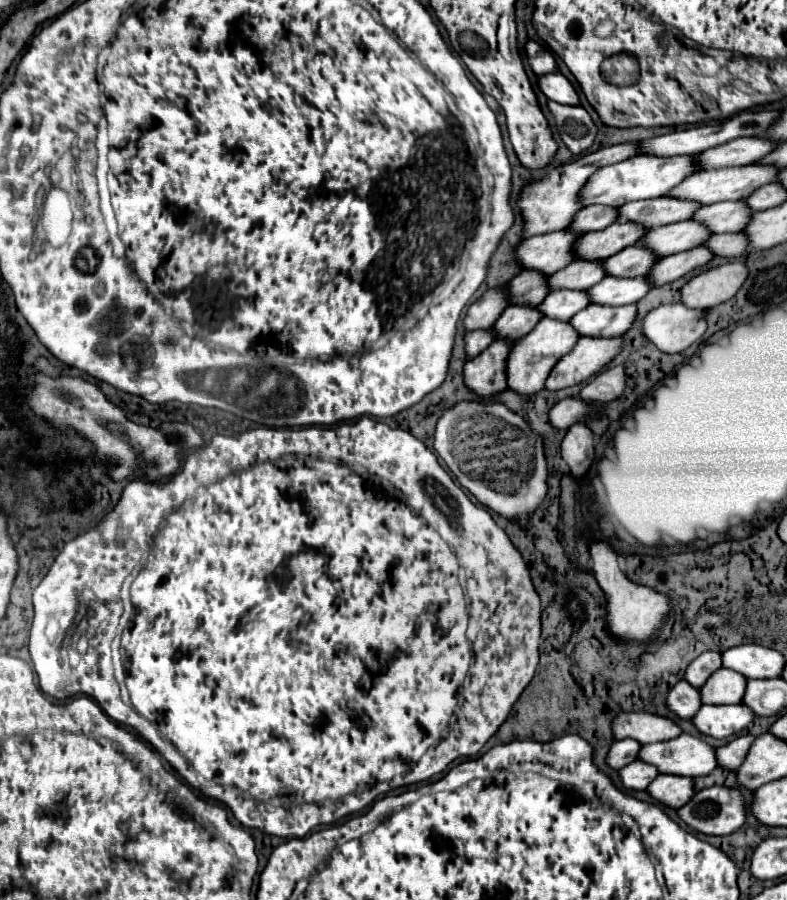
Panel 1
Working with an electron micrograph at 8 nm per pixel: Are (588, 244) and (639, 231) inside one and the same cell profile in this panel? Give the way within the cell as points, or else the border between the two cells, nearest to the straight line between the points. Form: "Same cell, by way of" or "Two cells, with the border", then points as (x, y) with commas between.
Same cell, by way of (613, 233)

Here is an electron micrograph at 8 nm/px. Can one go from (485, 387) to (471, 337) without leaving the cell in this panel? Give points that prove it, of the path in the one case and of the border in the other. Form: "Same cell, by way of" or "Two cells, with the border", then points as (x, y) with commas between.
Two cells, with the border (467, 359), (478, 357), (478, 354), (486, 350), (497, 337)

